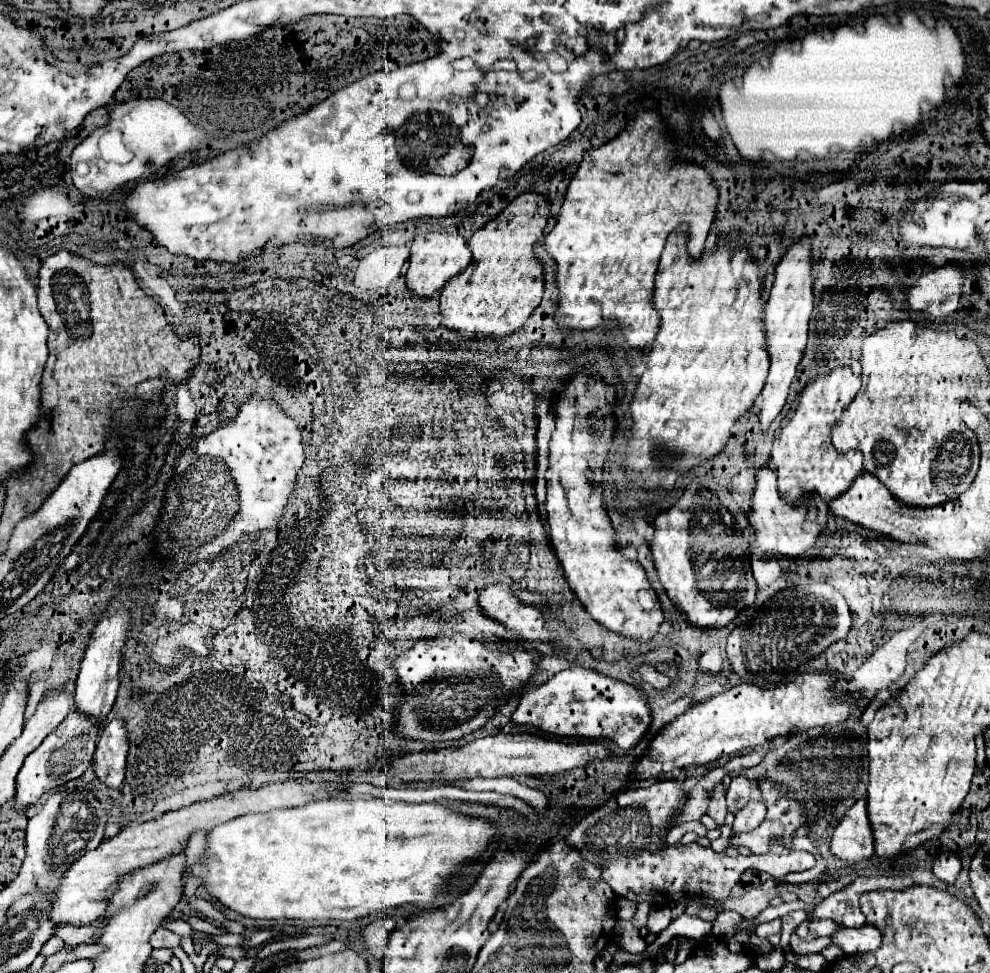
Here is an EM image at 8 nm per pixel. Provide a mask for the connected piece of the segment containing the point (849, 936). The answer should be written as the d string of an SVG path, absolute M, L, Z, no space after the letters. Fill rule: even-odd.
M864 925L860 929L838 929L832 933L832 945L840 947L844 955L856 955L878 949L880 943L882 935L872 925Z

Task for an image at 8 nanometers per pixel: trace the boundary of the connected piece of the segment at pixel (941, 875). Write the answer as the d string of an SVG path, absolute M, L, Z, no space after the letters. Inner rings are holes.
M942 851L942 853L934 859L934 863L932 863L932 873L934 873L940 881L944 881L944 883L948 883L948 885L952 885L952 883L956 881L960 869L962 869L962 865L960 865L958 855L956 855L956 853L950 853L950 851Z

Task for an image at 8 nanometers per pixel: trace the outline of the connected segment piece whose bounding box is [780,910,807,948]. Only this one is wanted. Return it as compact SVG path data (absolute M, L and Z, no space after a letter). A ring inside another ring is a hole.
M802 910L790 911L782 917L782 930L780 933L780 946L782 948L790 943L791 934L794 932L796 927L806 919L807 914Z

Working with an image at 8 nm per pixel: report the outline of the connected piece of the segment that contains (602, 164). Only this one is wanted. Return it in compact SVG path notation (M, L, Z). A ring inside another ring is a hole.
M644 111L624 133L598 149L590 149L588 155L568 185L554 229L544 239L544 249L556 261L556 285L560 291L554 319L564 335L570 331L600 329L606 321L616 321L628 347L646 351L658 333L658 315L652 301L654 273L666 237L676 227L688 225L688 257L698 259L714 221L718 191L704 169L672 161L678 151L668 139L658 111Z

